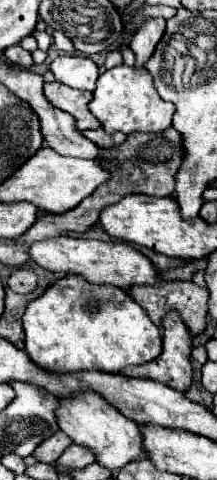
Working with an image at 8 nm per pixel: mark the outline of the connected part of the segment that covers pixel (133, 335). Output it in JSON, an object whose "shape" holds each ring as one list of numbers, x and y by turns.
{"shape":[[66,276,56,280,48,290,32,300,26,306,22,316,24,334,26,334,26,352,28,356,38,362,38,366,50,372,80,372,80,370,100,370,100,372,120,372,126,366,138,366,152,362,162,350,162,338,156,324,148,318,148,314,134,304,134,300,120,288,114,286,98,286,88,284,80,276]]}

